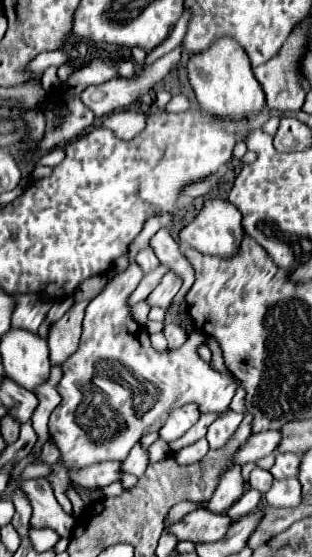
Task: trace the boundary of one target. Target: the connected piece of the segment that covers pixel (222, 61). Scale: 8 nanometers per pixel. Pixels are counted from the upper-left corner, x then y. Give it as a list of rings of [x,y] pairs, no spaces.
[[[223,37],[221,41],[215,41],[215,45],[211,45],[209,49],[191,55],[187,69],[191,87],[205,113],[219,119],[249,119],[263,113],[265,109],[263,87],[255,79],[247,55],[231,37]]]

